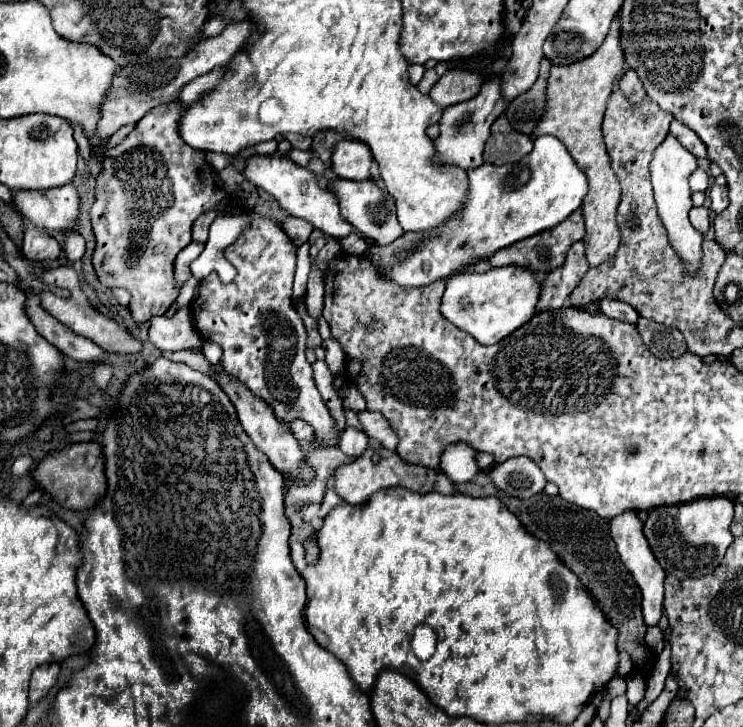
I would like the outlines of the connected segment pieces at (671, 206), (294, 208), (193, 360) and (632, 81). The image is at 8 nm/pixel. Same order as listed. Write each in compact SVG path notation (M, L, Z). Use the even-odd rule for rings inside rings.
M666 136L666 140L654 150L654 158L650 162L650 174L652 174L652 186L654 186L654 198L658 204L658 216L668 230L668 240L680 260L684 262L684 268L688 274L696 274L702 266L702 240L704 236L690 224L688 212L692 208L692 190L688 184L690 174L698 168L698 160L692 152L682 148L672 136Z
M252 154L246 158L244 176L250 184L272 194L278 200L280 208L286 210L290 216L304 218L306 222L310 222L314 228L326 232L328 236L338 238L338 236L348 236L352 232L352 226L346 220L342 220L342 216L340 216L338 198L330 190L320 188L316 176L308 168L302 168L296 162L292 162L288 156Z
M182 350L182 352L162 352L162 356L174 360L174 362L184 362L192 366L194 370L200 370L204 374L210 374L210 370L216 370L216 366L210 366L210 362L202 356L202 352L196 350Z
M626 70L618 82L620 82L620 90L624 92L624 96L628 100L632 100L632 102L644 100L644 96L646 96L644 86L642 86L642 82L638 80L638 76L632 70Z

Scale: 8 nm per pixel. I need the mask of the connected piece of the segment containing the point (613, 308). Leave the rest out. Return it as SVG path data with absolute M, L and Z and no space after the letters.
M602 300L600 308L602 308L602 314L606 314L612 320L622 320L628 324L638 322L638 312L630 304L624 304L620 300Z

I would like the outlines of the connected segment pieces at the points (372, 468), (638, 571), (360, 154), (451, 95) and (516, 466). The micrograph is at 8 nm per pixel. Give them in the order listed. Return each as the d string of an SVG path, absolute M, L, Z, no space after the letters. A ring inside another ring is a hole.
M368 448L362 456L358 456L348 464L342 464L342 468L334 472L336 494L348 504L364 504L374 492L382 488L394 488L394 486L402 486L402 488L426 494L434 490L434 482L436 482L436 470L420 464L408 464L388 448L376 448L376 450Z
M626 510L622 512L618 518L612 518L610 520L610 532L614 536L614 542L616 542L616 548L618 548L618 554L624 562L624 566L632 572L636 584L640 586L642 590L642 612L644 612L644 622L648 626L656 626L660 616L662 616L662 594L664 594L664 578L666 578L666 572L662 570L662 566L658 564L656 556L650 552L650 546L648 546L648 540L644 538L644 532L642 532L642 520L638 518L638 512L636 510Z
M342 140L332 150L332 170L346 180L368 180L372 152L358 140Z
M450 70L434 84L434 88L430 90L430 98L436 104L442 104L442 108L446 108L474 98L480 92L480 86L482 78L478 74L464 70Z
M526 456L510 458L504 464L498 464L490 470L494 484L510 496L530 498L544 490L548 484L542 470Z

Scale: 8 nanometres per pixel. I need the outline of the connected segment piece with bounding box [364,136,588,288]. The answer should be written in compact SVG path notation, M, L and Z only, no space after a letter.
M540 136L534 140L534 150L516 164L504 164L504 166L482 164L478 168L472 168L468 172L466 208L458 216L454 216L454 220L448 220L446 226L434 228L434 232L404 232L392 244L370 246L364 254L370 256L374 266L386 278L394 280L394 284L398 284L400 288L420 288L432 284L434 280L446 280L454 272L460 272L472 264L486 260L486 256L492 256L500 248L506 248L522 238L534 236L566 220L576 208L580 208L586 192L588 192L586 176L574 164L564 144L554 136Z

